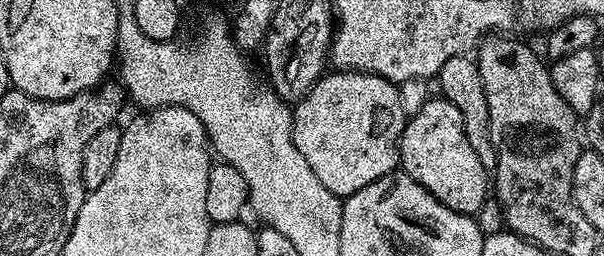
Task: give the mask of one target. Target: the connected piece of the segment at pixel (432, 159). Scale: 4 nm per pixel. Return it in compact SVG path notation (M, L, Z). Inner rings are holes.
M442 98L427 100L415 113L410 113L399 139L399 164L418 184L425 186L449 210L475 216L489 196L489 169L481 166L477 150L465 138L461 110Z

